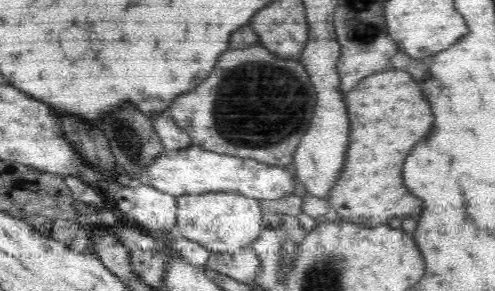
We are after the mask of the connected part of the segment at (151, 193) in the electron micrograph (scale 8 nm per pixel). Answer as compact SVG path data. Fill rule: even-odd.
M124 186L117 193L115 205L112 206L125 223L138 226L147 232L175 232L177 197L162 193L151 186Z

